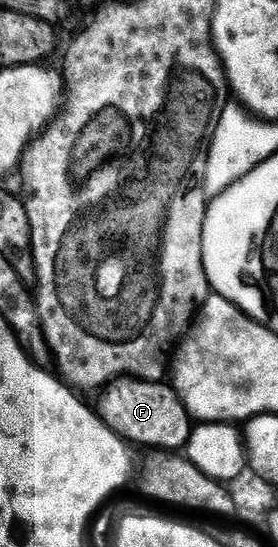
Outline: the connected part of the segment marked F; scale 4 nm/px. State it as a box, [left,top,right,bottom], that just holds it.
[98,379,193,451]

